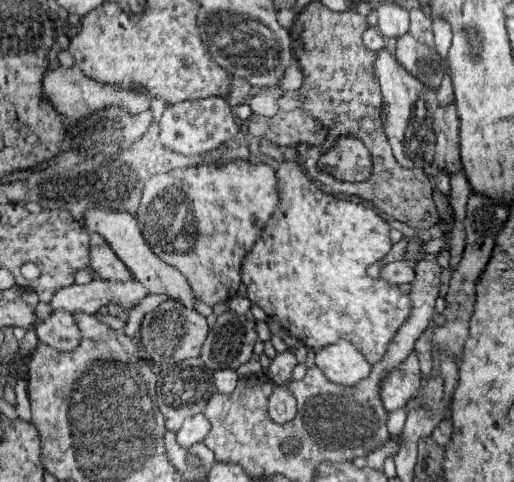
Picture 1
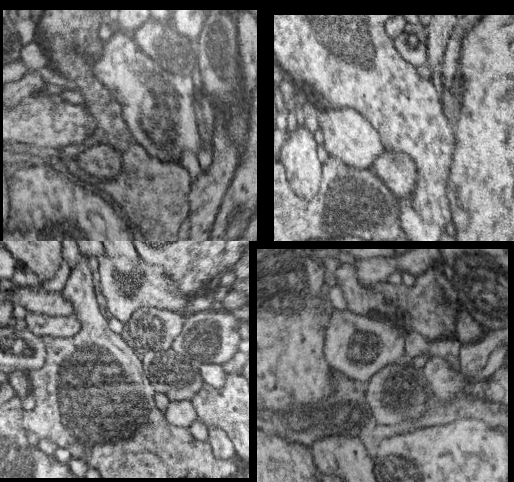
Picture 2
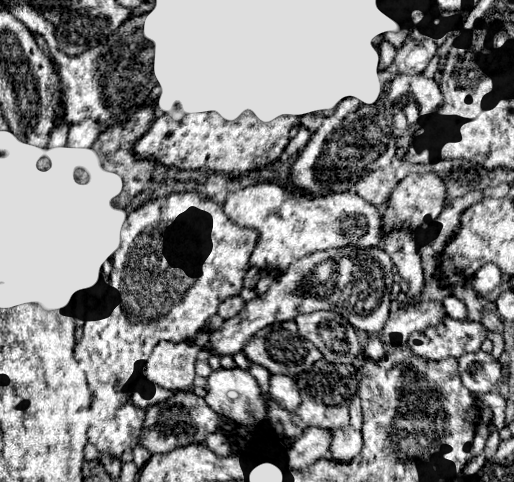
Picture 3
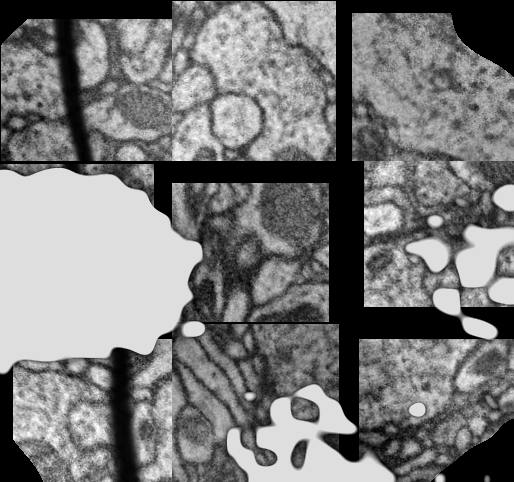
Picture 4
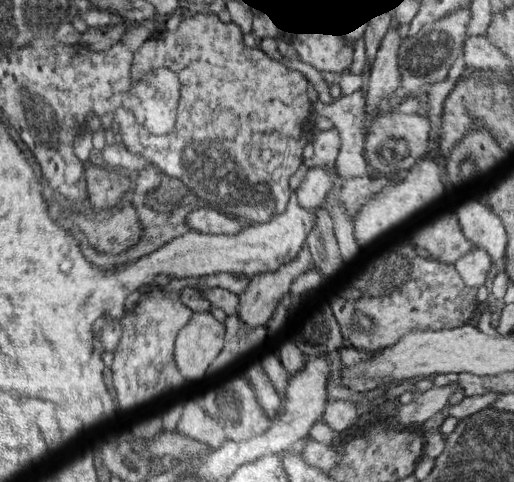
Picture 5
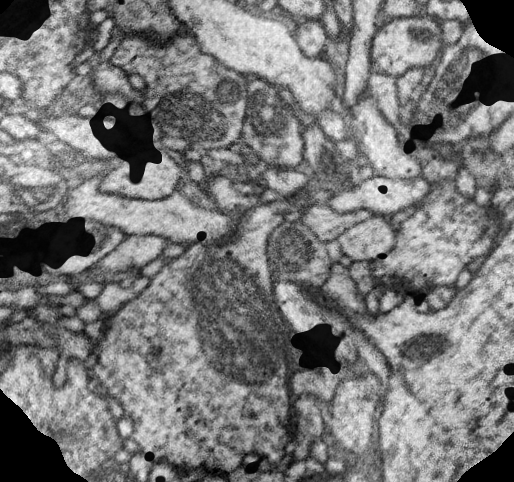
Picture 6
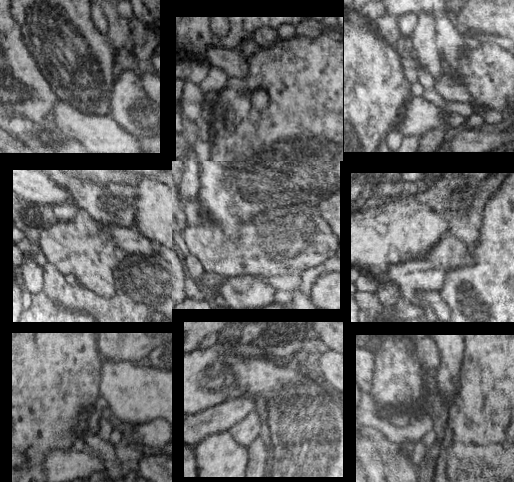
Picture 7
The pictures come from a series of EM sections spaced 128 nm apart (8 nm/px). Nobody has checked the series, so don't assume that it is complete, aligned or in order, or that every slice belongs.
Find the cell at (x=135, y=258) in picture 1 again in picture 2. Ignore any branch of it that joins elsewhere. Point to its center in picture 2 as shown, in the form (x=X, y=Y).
(x=344, y=457)

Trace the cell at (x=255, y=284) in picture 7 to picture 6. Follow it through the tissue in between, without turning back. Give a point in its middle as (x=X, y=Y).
(x=288, y=181)

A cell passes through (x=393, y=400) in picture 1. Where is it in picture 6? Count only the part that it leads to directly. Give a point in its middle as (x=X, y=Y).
(x=389, y=155)

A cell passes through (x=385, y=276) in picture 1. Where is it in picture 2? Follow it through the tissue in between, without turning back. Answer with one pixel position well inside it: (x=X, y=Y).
(x=411, y=46)

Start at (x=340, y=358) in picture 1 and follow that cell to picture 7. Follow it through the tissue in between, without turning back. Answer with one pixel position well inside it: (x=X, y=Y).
(x=329, y=289)

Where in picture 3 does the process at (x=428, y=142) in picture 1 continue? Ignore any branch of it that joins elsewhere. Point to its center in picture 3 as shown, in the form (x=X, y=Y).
(x=111, y=82)

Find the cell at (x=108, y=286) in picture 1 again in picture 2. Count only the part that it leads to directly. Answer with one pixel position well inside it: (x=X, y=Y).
(x=123, y=288)

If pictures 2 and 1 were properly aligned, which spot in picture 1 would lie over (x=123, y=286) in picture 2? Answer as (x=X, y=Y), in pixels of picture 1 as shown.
(x=142, y=285)

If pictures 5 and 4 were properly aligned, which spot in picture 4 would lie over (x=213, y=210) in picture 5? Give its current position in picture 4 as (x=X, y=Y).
(x=300, y=268)

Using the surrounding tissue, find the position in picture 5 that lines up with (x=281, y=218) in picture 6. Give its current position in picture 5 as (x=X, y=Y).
(x=270, y=296)

